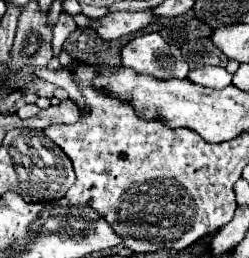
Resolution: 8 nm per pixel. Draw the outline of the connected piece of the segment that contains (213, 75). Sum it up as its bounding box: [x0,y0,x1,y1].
[187,67,233,89]

